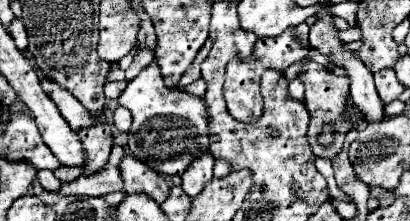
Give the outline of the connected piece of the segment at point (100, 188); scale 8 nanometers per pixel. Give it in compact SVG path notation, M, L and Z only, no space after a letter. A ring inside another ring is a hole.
M120 146L112 148L110 160L104 168L96 172L82 172L82 176L74 182L66 182L60 188L62 196L106 196L110 192L122 190L122 178L120 178L120 160L124 158L124 150Z

